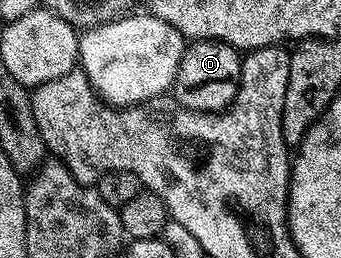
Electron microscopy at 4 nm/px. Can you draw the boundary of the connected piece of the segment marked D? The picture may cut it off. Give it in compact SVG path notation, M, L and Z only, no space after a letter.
M194 40L185 47L178 74L170 89L172 99L186 110L222 112L232 104L240 85L241 53L221 40Z

